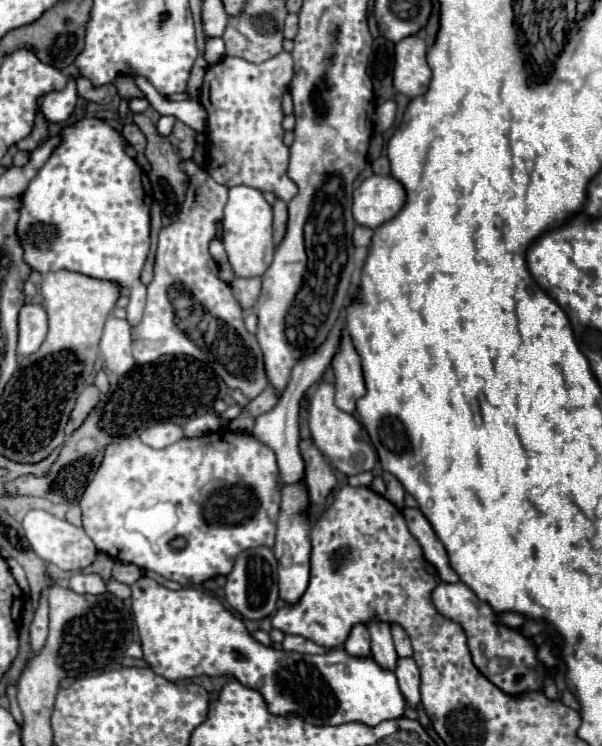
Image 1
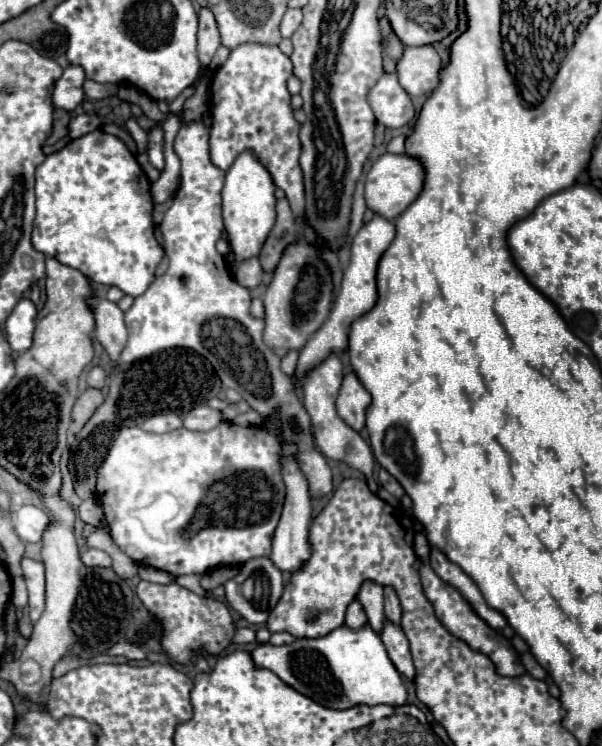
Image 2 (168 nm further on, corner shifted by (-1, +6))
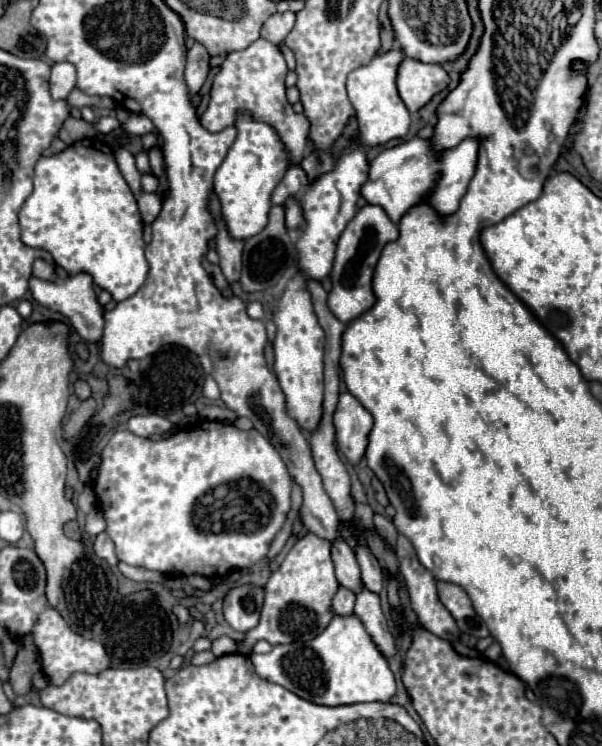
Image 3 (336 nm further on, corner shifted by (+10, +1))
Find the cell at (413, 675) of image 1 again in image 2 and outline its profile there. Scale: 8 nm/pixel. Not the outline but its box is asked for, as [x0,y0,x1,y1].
[380,619,414,679]

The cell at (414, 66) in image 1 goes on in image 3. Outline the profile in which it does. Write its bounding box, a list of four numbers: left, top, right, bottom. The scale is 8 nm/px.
[397,58,449,112]

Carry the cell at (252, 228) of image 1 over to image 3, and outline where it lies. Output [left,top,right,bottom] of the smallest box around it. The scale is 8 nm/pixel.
[215,114,287,240]

